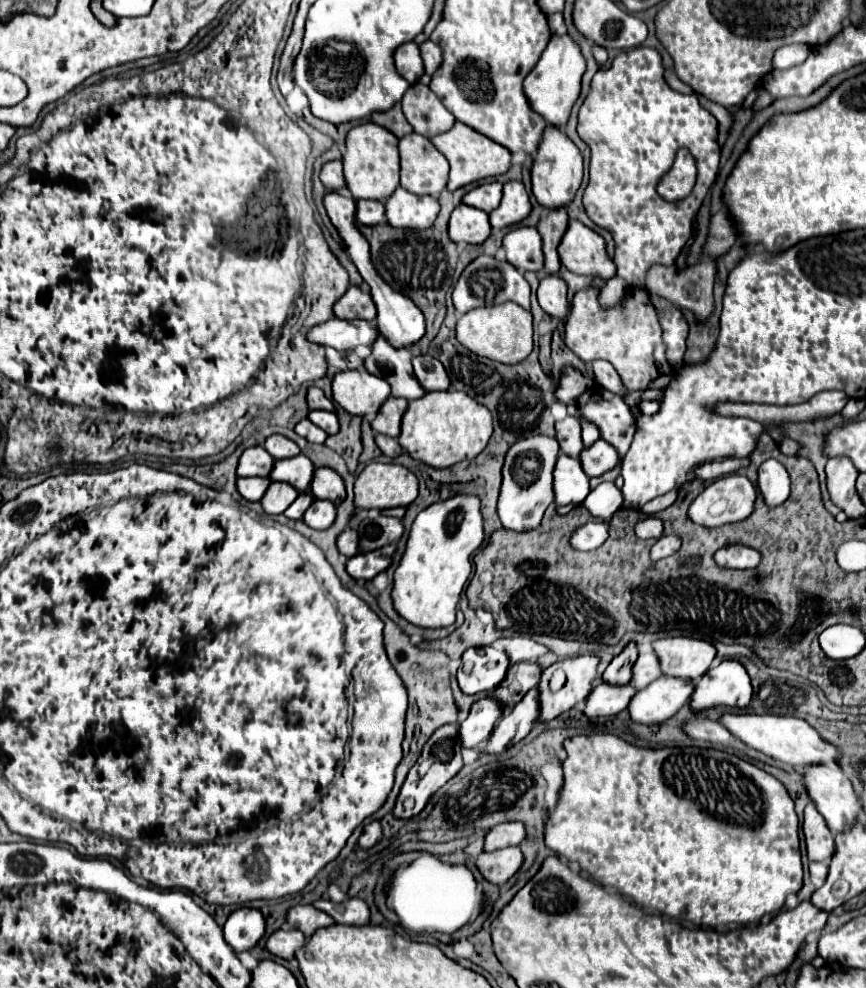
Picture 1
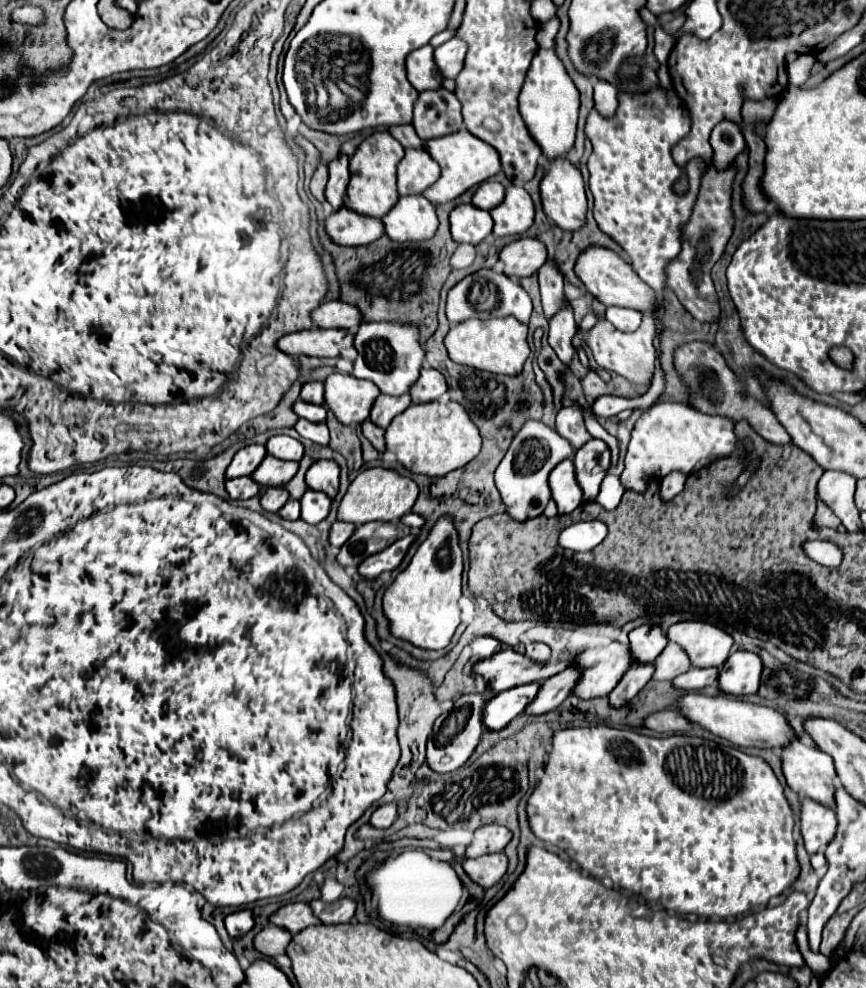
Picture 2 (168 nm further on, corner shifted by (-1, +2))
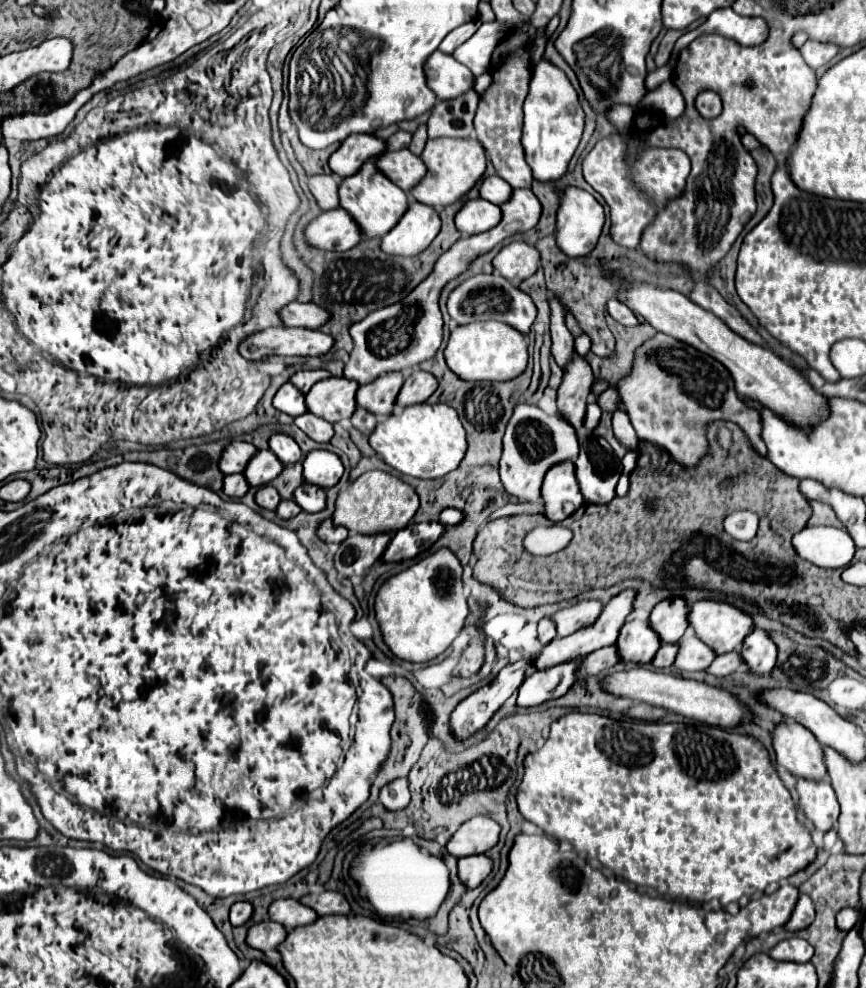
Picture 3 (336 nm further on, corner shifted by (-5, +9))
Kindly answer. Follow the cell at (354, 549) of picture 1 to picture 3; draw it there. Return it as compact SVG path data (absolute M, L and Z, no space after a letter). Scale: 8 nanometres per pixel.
M331 518L323 520L321 526L319 526L319 530L317 530L317 536L319 536L321 540L325 540L325 542L337 542L337 544L343 542L343 540L347 538L347 534L349 534L349 532L347 532L343 526L335 526Z

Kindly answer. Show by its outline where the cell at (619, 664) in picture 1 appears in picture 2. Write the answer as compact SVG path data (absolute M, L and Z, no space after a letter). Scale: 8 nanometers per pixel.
M641 625L629 633L633 653L641 657L639 663L651 663L669 643L659 625Z

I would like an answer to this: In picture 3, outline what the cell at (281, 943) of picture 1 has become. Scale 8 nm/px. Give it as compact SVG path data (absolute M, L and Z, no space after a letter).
M267 920L267 922L259 922L249 928L247 944L251 948L267 952L267 950L275 950L285 938L287 938L287 930L281 924Z

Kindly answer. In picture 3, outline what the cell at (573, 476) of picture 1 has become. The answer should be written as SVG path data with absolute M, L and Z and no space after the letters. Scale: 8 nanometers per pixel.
M559 462L553 466L543 482L541 488L543 500L545 500L545 516L553 522L565 520L573 510L577 510L583 504L583 496L575 478L575 464Z

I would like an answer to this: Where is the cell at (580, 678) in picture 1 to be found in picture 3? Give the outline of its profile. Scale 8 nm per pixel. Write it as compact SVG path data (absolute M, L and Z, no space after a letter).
M639 620L625 622L617 638L617 652L621 654L621 662L647 664L651 662L659 646L661 646L659 636L649 628L647 622Z

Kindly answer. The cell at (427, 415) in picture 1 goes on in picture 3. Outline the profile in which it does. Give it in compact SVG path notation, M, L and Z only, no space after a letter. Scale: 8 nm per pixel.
M423 402L403 408L379 422L369 436L369 444L401 474L431 480L445 476L461 464L467 450L467 434L453 406Z

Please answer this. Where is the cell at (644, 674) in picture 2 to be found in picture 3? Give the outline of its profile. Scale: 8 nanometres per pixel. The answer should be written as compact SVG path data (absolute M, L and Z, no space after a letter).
M661 644L661 650L657 650L651 666L653 668L669 668L675 660L677 654L677 644Z

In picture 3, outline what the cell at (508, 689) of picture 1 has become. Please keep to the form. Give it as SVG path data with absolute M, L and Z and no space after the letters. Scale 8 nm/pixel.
M543 618L543 620L539 622L539 626L537 626L537 632L539 632L539 642L541 642L541 644L549 644L549 642L557 636L555 624L551 622L551 618Z

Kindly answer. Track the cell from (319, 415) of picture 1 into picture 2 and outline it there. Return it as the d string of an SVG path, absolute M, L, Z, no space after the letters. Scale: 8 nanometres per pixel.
M297 399L293 403L293 411L301 417L301 419L307 419L307 421L325 421L325 407L321 405L313 405L313 403L305 403L301 399Z

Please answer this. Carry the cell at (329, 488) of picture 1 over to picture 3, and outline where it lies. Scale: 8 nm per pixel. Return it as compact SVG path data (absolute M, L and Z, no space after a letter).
M313 450L303 460L303 478L309 484L331 488L343 476L343 462L337 454L327 450Z

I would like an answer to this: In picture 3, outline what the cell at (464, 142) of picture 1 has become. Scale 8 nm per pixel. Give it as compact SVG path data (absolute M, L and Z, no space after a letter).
M433 138L427 140L421 158L427 164L425 178L411 190L413 198L429 206L447 206L467 194L487 170L485 148L473 138Z

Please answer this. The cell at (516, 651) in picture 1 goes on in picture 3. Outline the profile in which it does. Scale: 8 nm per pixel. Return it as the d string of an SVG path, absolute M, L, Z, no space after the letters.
M589 600L589 602L579 602L571 608L565 608L565 610L559 610L557 614L553 614L553 622L557 626L557 634L563 638L563 636L569 636L573 632L577 632L579 628L583 626L589 626L597 620L597 616L601 614L601 604L595 602L595 600Z

